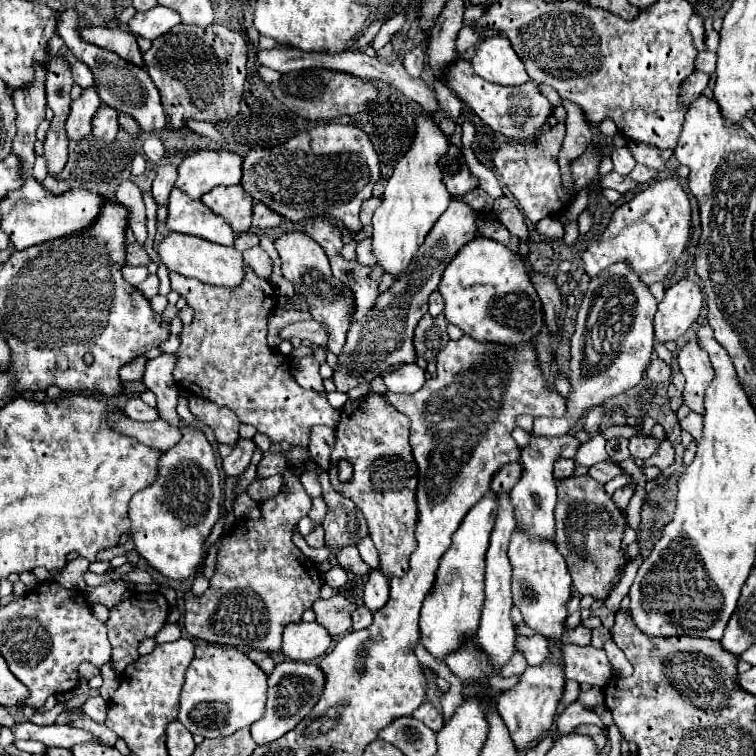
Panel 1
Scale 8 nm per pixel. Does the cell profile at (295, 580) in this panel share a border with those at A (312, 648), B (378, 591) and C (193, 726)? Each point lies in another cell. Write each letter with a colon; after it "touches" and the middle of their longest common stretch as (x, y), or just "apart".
A: touches (282, 632)
B: apart
C: touches (225, 645)

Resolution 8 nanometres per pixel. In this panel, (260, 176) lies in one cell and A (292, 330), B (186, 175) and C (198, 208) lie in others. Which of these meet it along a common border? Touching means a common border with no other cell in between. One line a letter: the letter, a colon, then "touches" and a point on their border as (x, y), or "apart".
A: apart
B: touches (241, 170)
C: apart

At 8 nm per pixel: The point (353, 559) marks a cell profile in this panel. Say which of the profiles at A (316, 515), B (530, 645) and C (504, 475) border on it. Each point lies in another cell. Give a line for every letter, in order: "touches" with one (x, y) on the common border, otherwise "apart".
A: apart
B: apart
C: apart

